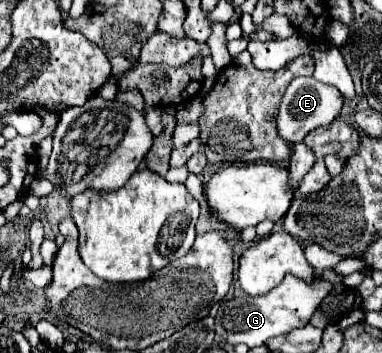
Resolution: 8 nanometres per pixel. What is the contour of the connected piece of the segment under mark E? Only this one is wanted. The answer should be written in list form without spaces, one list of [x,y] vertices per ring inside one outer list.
[[[313,76],[293,78],[285,96],[283,96],[281,108],[279,108],[279,116],[277,116],[279,134],[289,142],[301,142],[305,138],[305,134],[309,134],[311,130],[329,126],[335,118],[339,118],[343,102],[345,102],[343,94],[331,84],[317,82]]]

